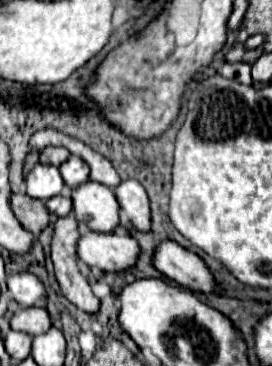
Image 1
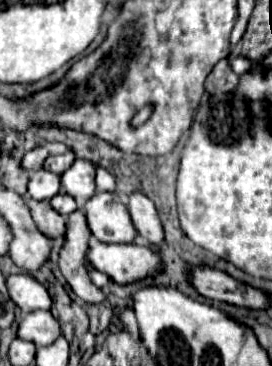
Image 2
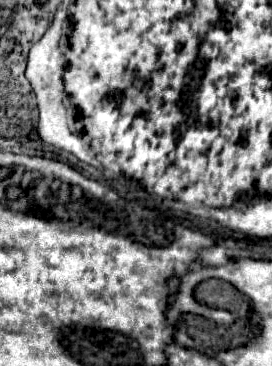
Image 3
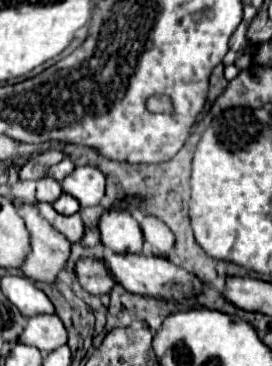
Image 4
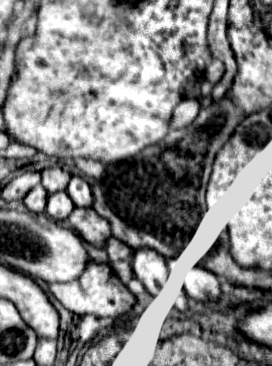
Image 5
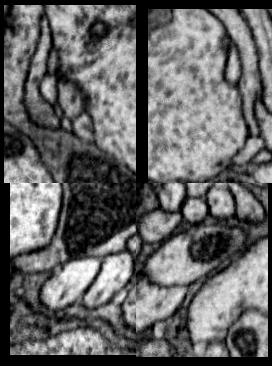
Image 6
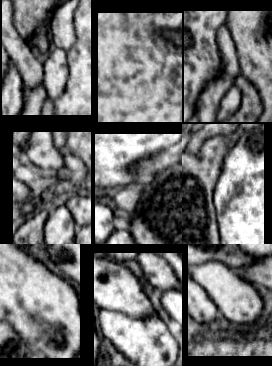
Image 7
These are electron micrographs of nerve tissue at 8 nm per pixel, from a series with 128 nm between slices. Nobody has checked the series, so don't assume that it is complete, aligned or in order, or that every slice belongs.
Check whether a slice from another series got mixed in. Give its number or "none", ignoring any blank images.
3

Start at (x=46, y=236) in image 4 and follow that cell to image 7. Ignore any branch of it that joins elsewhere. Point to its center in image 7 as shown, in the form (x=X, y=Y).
(x=147, y=342)

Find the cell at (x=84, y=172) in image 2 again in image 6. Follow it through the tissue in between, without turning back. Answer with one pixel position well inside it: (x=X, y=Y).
(x=170, y=198)

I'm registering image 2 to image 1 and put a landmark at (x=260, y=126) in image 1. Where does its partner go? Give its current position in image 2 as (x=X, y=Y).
(x=260, y=126)

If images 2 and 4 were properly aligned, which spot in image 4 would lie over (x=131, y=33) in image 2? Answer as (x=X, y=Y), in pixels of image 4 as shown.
(x=131, y=33)

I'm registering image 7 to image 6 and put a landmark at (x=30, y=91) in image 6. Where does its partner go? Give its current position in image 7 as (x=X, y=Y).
(x=247, y=96)

